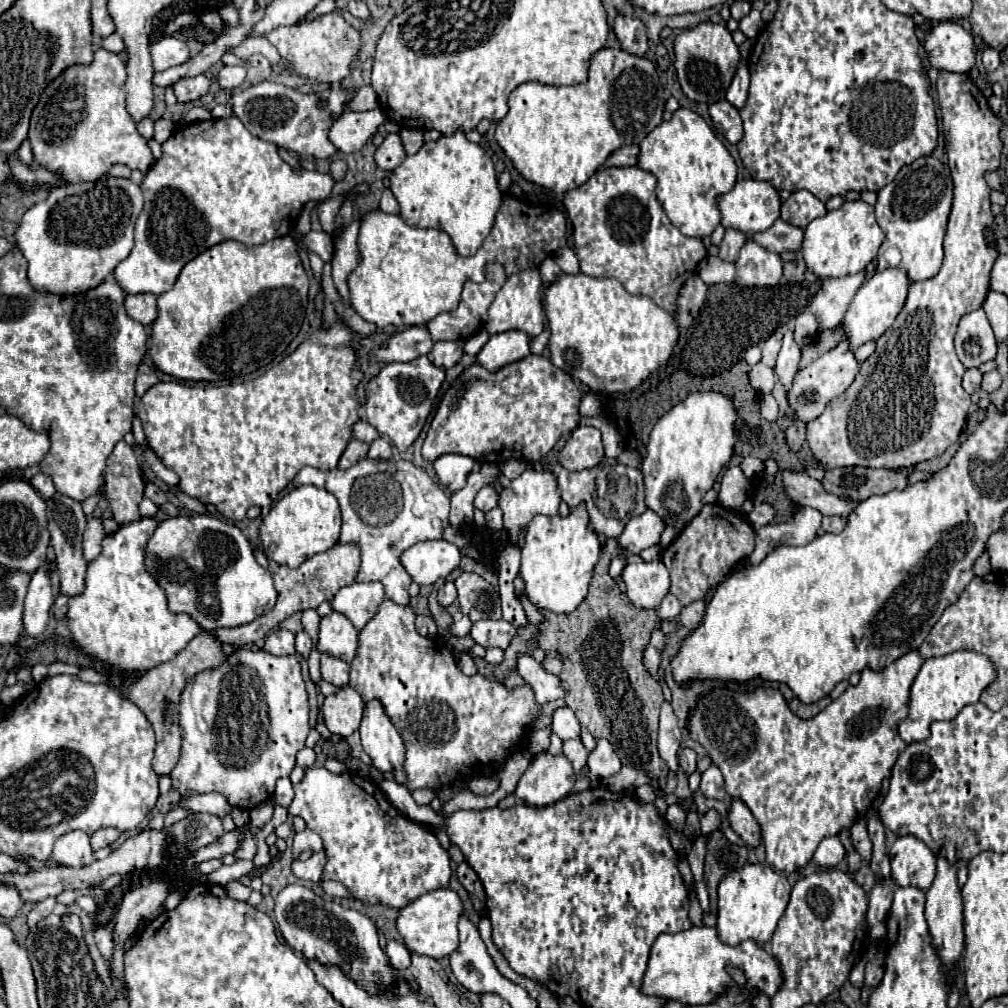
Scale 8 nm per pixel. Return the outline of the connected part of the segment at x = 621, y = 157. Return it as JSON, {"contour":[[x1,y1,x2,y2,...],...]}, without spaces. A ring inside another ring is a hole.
{"contour":[[626,145,608,157,604,161,604,165,600,167,600,171,608,169,608,167,630,167,636,163,636,159,638,159,638,145]]}

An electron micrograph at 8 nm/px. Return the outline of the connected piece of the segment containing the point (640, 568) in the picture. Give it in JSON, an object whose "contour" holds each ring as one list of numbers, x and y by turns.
{"contour":[[620,551,620,553,626,555,626,559,628,559,628,565,622,571,622,579,626,583,626,595,632,601,632,605,636,609,658,609,662,599,668,595,668,589,670,589,668,569,660,561,644,563,638,555,628,555,626,551]]}

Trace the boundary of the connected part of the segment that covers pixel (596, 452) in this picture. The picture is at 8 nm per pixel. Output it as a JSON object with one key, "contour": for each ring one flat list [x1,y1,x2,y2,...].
{"contour":[[578,427,570,441,560,449,558,463,568,471,584,471,596,467,604,457,602,437,596,427]]}

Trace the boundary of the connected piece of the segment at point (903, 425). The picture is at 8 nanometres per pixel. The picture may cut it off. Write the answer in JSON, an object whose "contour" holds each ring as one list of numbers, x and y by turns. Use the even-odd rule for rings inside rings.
{"contour":[[942,71,936,81,936,89,944,123,946,157,954,181,954,203,944,237,944,263,940,273,932,279,910,283,904,309,898,313,894,325,876,341,876,351,860,365,854,383,840,397,828,403,826,411,808,425,808,447,812,455,828,469,848,465,910,469,920,461,942,455,958,439,962,427,966,425,970,395,960,387,960,375,964,375,966,367,956,357,954,333,960,315,974,311,986,299,990,269,998,257,998,251,990,249,984,243,982,231,984,225,994,231,994,217,988,199,990,187,984,181,984,171,996,171,1000,165,1002,121,990,111,986,97,968,79,968,75],[934,395,942,395,942,405,938,405,938,399]]}

